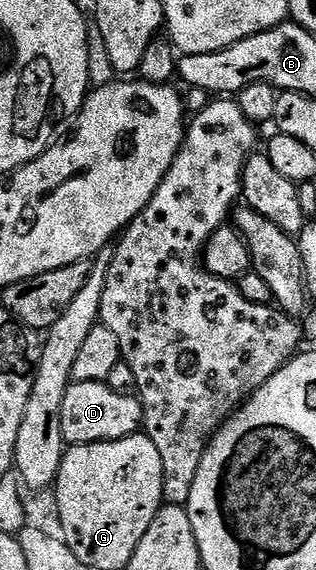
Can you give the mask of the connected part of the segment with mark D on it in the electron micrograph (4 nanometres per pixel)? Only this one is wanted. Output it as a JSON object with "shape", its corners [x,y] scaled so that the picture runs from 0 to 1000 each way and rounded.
{"shape":[[[228,670],[193,707],[193,758],[215,784],[354,775],[443,760],[453,712],[427,691],[358,688],[335,670]]]}

